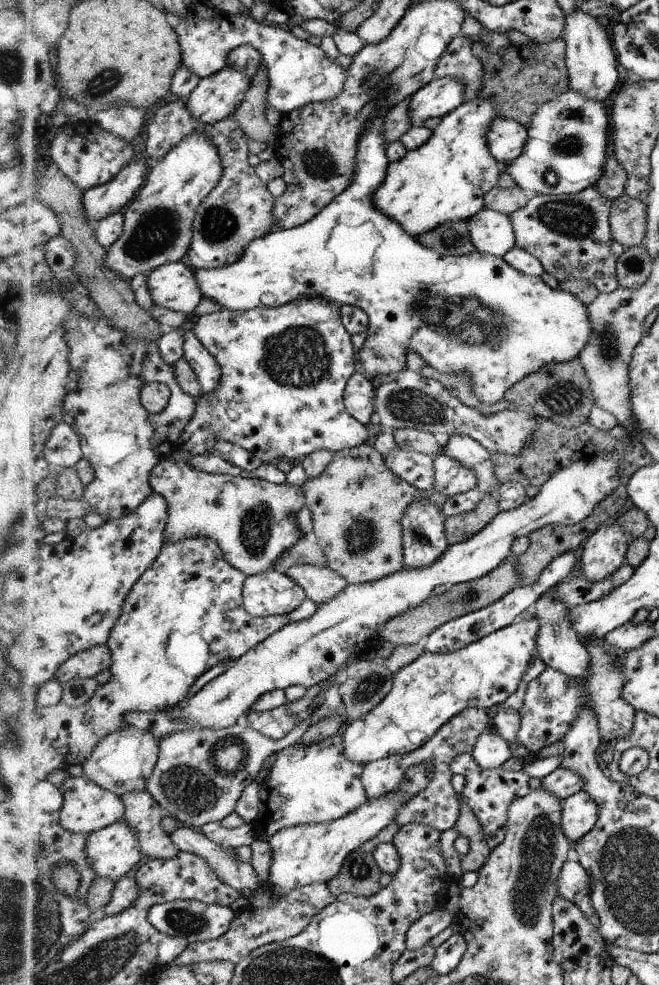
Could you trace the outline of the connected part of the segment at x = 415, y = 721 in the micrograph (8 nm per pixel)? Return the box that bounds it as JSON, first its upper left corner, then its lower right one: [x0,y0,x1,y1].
[342,619,542,763]

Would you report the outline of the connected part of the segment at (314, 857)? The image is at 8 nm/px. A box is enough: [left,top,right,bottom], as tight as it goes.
[268,763,433,897]

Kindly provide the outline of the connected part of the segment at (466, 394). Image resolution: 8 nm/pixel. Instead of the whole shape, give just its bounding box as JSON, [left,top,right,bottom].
[420,364,513,417]

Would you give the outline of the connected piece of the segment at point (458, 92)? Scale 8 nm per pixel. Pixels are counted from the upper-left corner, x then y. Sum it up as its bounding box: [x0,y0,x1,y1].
[409,77,464,125]

